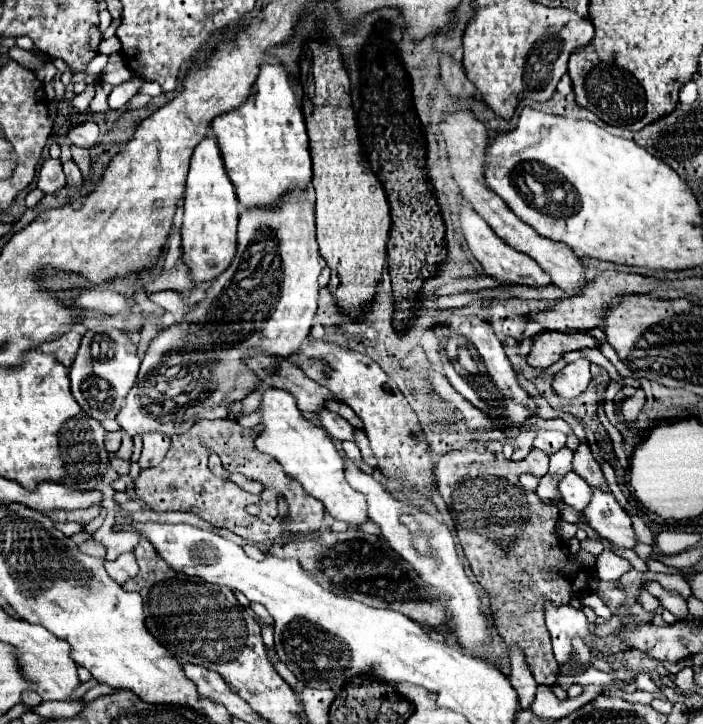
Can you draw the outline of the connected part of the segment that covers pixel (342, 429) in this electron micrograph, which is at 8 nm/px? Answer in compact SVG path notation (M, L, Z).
M322 409L322 411L316 413L316 417L320 419L322 429L324 429L330 437L340 439L340 441L352 441L352 439L354 439L352 425L350 425L346 419L342 419L340 415L336 415L336 413L328 411L328 409Z

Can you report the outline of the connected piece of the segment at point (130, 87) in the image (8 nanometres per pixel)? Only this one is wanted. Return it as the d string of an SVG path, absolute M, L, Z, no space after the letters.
M132 77L130 81L112 87L112 91L110 91L110 109L120 109L120 107L124 107L124 105L130 101L130 97L136 95L136 91L138 91L140 85L142 85L142 81L144 81L142 77Z

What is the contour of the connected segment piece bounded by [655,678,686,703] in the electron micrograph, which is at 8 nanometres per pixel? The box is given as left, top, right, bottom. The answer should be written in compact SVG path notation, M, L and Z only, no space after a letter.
M660 678L655 680L656 685L661 689L662 693L664 694L665 697L668 698L669 701L671 701L672 703L677 703L677 702L681 702L681 703L685 703L686 700L686 695L684 694L679 694L676 693L672 688L665 686Z

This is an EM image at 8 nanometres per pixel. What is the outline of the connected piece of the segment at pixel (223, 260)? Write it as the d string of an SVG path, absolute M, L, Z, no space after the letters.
M204 137L202 143L194 149L190 161L190 173L184 193L184 223L180 229L184 261L192 269L192 277L196 283L204 283L220 275L232 263L236 253L238 215L238 199L234 193L234 185L226 175L218 141L214 137Z

